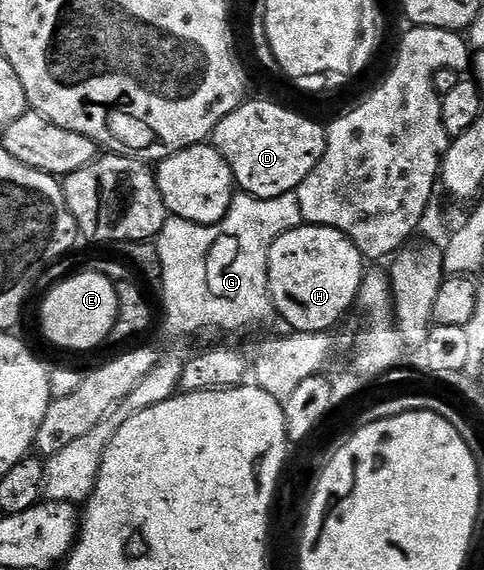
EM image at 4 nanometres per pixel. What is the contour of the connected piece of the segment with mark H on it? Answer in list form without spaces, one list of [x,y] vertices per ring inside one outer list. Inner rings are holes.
[[[301,224],[278,236],[268,253],[268,293],[277,315],[289,322],[293,331],[322,333],[331,331],[348,309],[357,305],[356,297],[366,271],[366,259],[360,249],[342,232],[329,226]]]

